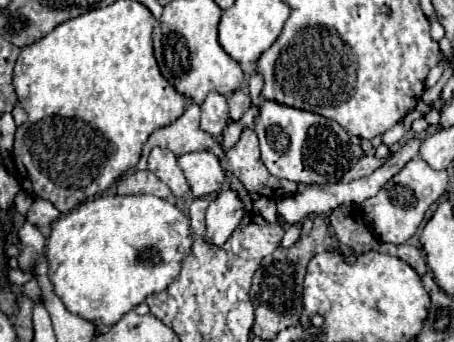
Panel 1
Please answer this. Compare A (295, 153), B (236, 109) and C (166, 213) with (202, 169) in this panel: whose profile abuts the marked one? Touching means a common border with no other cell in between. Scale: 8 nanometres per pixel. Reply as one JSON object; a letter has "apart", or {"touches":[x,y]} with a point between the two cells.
{"A":"apart","B":"apart","C":"apart"}

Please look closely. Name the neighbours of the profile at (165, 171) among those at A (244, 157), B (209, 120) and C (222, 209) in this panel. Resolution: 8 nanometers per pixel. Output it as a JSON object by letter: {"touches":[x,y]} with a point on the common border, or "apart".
{"A":"apart","B":"apart","C":"apart"}

